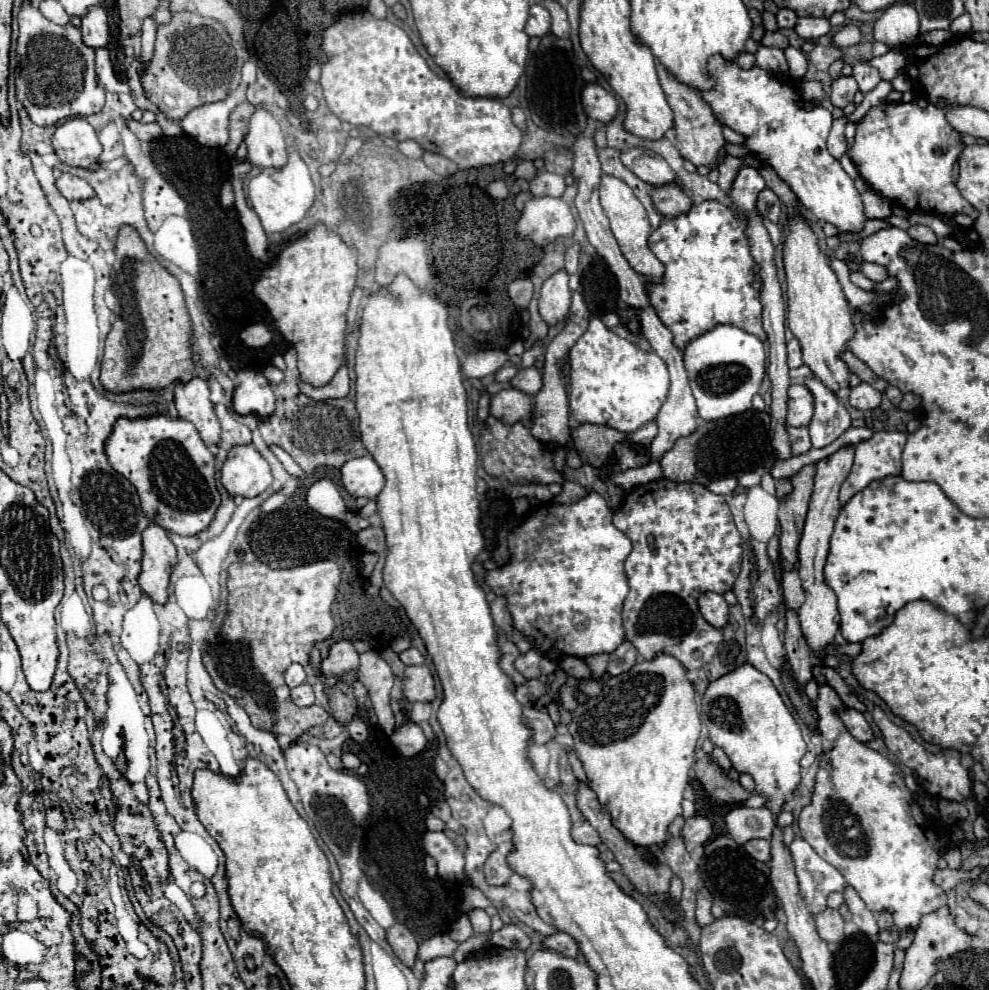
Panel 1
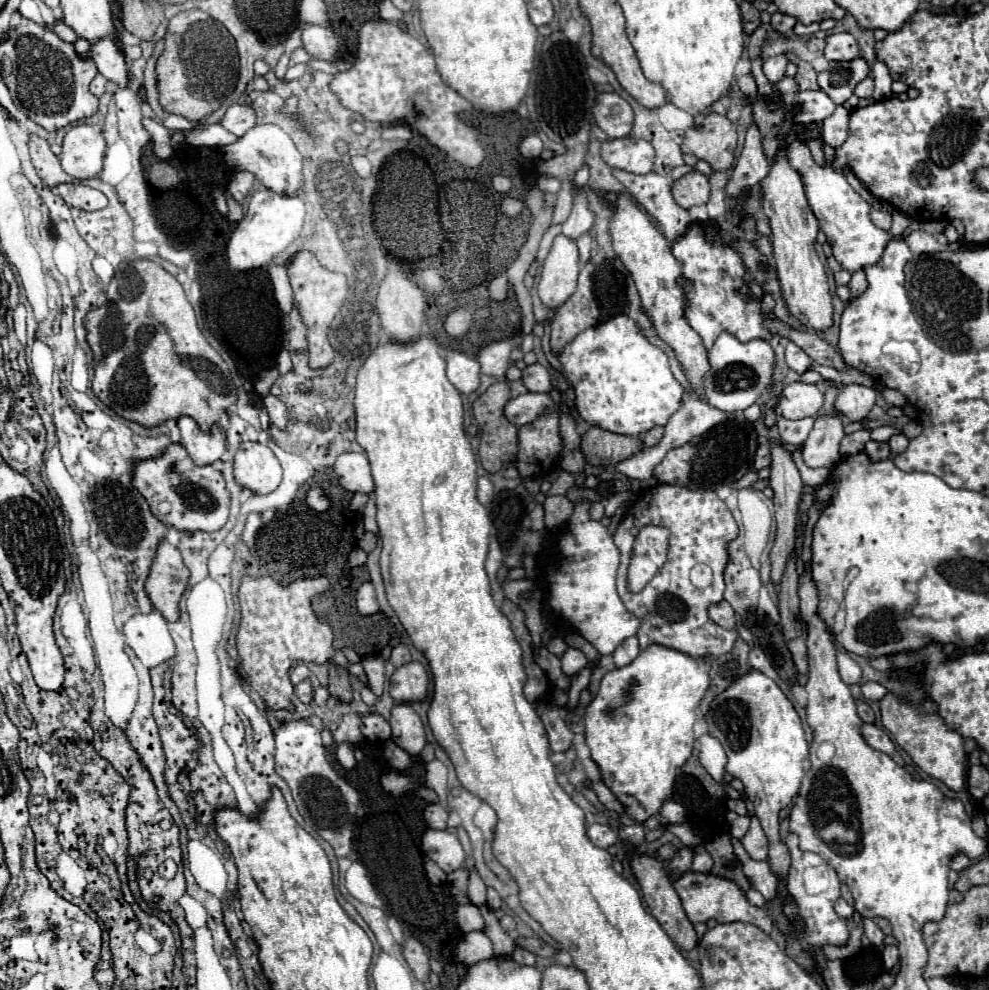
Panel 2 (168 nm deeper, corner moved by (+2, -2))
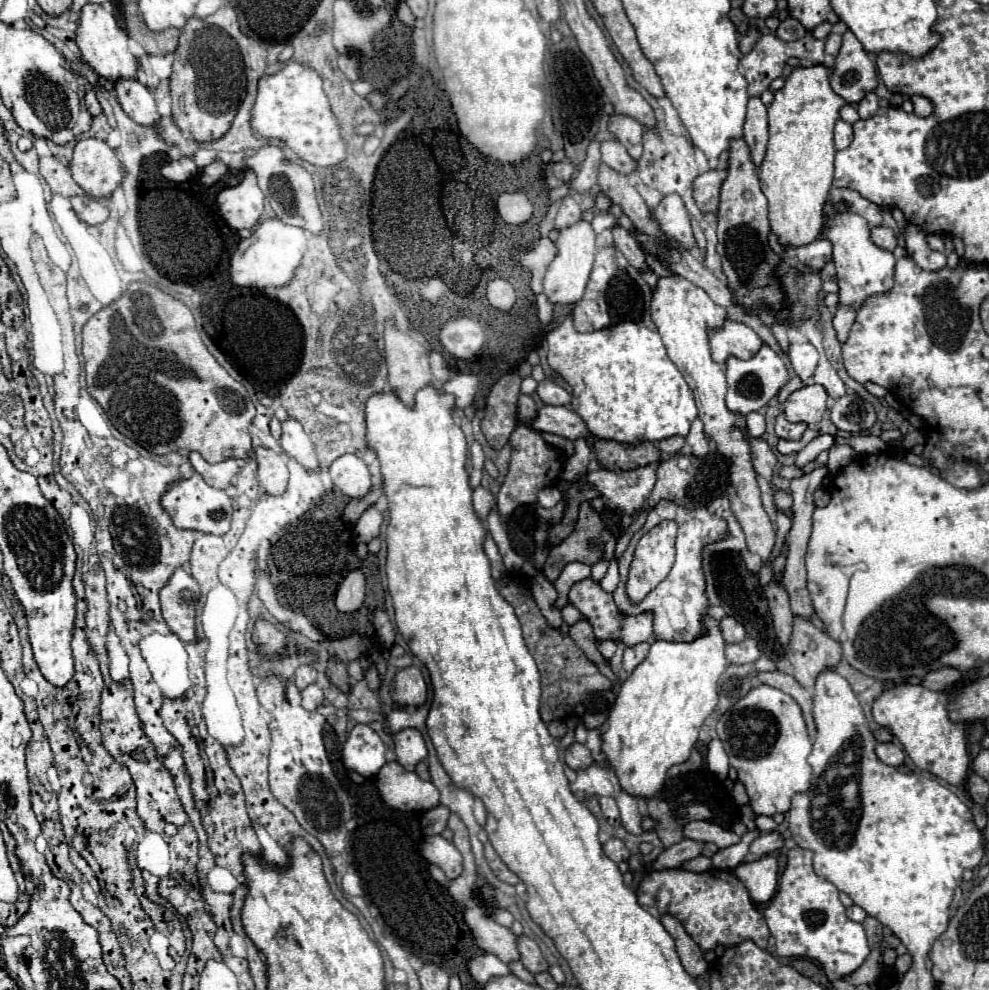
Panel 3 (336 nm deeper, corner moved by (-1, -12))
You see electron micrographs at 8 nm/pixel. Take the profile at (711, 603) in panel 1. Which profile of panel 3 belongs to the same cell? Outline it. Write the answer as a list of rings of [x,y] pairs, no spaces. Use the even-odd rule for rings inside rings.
[[[724,617],[720,623],[722,623],[722,633],[726,643],[740,643],[746,639],[744,627],[734,617]]]

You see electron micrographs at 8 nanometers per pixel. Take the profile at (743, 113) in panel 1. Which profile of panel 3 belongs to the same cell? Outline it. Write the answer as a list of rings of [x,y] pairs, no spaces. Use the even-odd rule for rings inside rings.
[[[824,207],[824,215],[828,217],[824,235],[826,235],[826,239],[830,239],[830,243],[834,247],[832,261],[836,265],[836,279],[838,279],[838,287],[840,287],[838,305],[858,311],[866,299],[884,295],[892,289],[896,259],[890,251],[884,251],[870,241],[870,229],[868,229],[864,217],[850,213],[850,211],[836,213],[830,207]]]

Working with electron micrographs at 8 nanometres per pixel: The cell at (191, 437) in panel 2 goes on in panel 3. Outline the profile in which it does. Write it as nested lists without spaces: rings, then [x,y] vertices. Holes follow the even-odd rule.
[[[190,453],[188,459],[190,459],[194,471],[200,473],[208,485],[218,487],[218,489],[230,487],[234,475],[238,473],[238,469],[240,469],[240,465],[242,465],[238,459],[228,459],[228,461],[222,461],[222,463],[212,465],[212,463],[208,463],[206,459],[202,459],[200,453]]]

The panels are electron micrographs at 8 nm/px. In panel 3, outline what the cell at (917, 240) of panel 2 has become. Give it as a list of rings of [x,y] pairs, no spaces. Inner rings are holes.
[[[916,225],[906,227],[906,251],[926,271],[940,271],[946,267],[946,255],[932,251],[926,243],[926,235]]]

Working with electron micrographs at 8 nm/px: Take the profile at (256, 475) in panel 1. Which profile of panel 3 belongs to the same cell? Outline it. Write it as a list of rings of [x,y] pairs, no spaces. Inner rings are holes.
[[[256,447],[254,457],[258,463],[258,479],[260,485],[270,495],[282,495],[288,485],[288,467],[286,457],[266,447]]]

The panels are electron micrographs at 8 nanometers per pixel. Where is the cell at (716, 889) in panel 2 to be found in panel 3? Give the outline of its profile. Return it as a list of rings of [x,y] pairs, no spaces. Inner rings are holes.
[[[686,869],[652,871],[646,879],[642,879],[636,895],[640,905],[654,907],[660,915],[676,917],[702,951],[710,951],[716,945],[734,947],[748,939],[760,949],[768,947],[770,931],[766,919],[754,907],[746,885],[734,875],[732,869],[710,869],[706,873]]]

